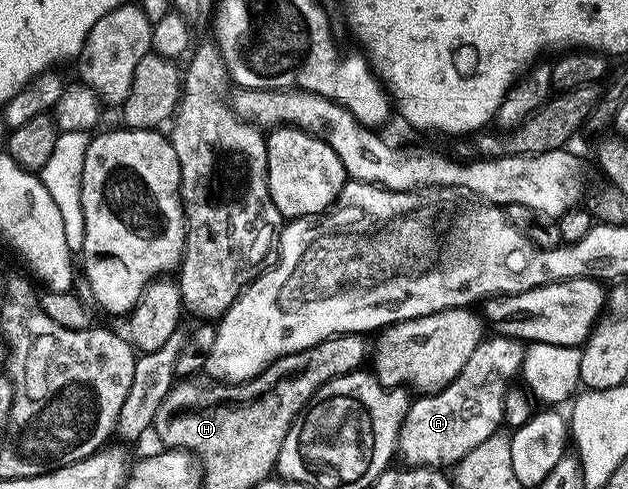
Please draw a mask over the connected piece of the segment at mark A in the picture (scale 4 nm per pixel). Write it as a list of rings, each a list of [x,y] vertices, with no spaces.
[[[494,336],[480,341],[453,383],[436,393],[416,396],[408,404],[397,446],[398,456],[403,456],[408,466],[454,467],[473,447],[500,432],[504,424],[503,400],[509,388],[507,380],[520,376],[525,345],[511,337]]]

